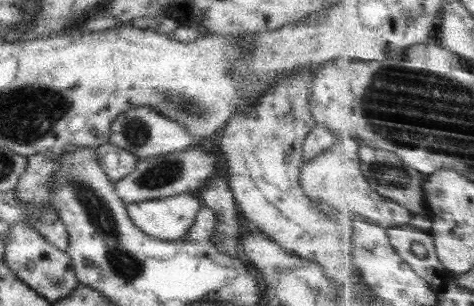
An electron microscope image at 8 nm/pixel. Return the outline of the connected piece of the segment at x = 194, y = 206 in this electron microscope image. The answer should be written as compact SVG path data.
M189 193L125 203L135 226L153 238L167 241L183 239L195 224L195 214L201 207L200 197Z

